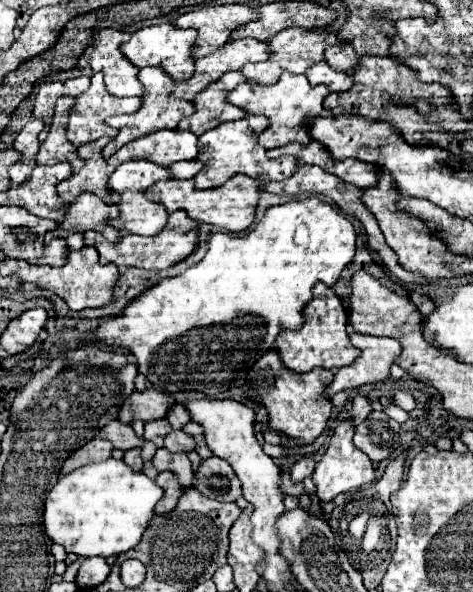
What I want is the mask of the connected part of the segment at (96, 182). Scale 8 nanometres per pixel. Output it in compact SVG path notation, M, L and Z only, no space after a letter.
M103 136L91 144L83 144L77 148L81 160L85 160L85 166L79 172L75 172L69 180L57 186L57 192L63 198L63 202L71 204L81 192L91 192L97 194L105 204L119 204L119 196L113 196L107 184L115 168L109 166L107 160L101 156L101 150L107 142L111 142L111 138Z

